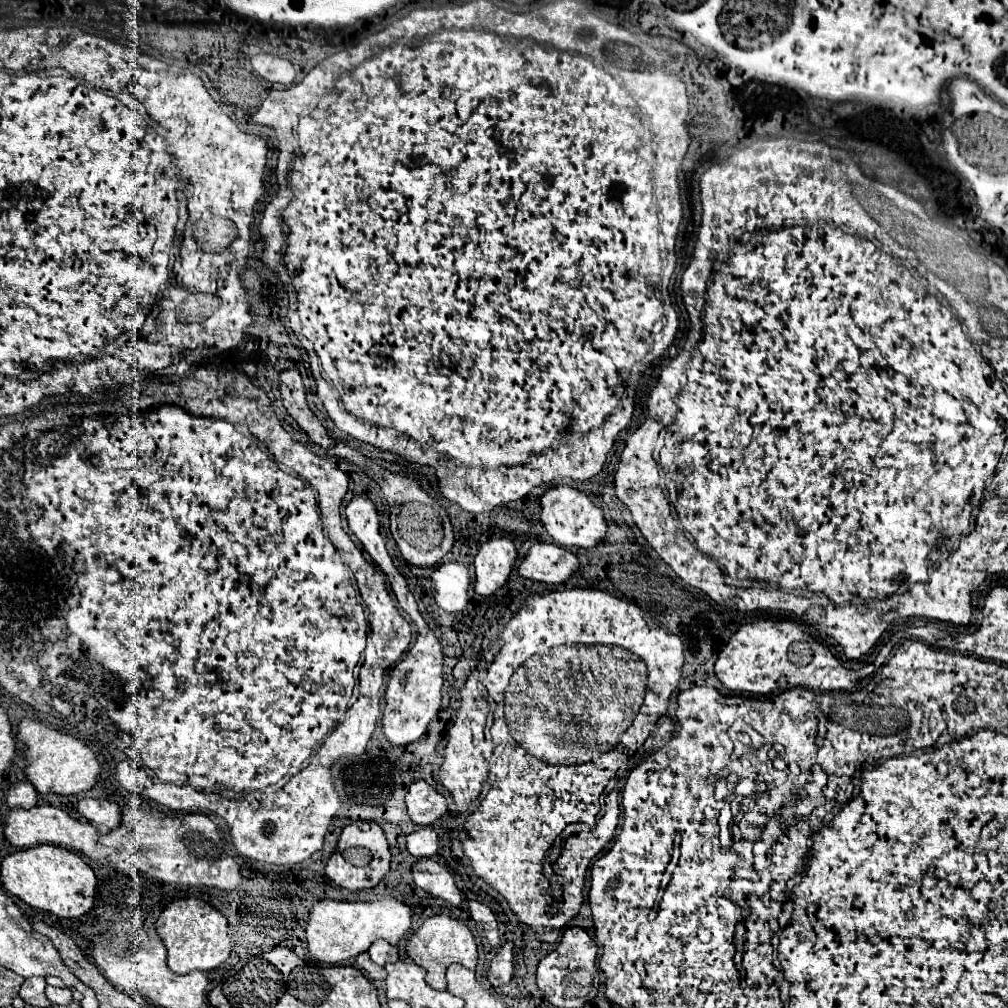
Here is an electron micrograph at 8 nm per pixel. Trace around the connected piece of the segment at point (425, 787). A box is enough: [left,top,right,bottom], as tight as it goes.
[405,781,449,825]

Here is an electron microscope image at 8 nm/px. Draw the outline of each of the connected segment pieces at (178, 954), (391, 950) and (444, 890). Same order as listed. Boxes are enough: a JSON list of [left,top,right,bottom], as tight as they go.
[[155,897,231,975],[369,939,399,965],[413,859,463,907]]

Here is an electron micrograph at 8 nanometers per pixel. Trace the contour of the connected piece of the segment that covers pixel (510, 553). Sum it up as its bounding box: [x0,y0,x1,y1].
[475,539,517,597]

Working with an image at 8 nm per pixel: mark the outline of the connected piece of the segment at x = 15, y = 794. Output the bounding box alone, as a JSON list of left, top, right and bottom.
[5,783,37,809]

